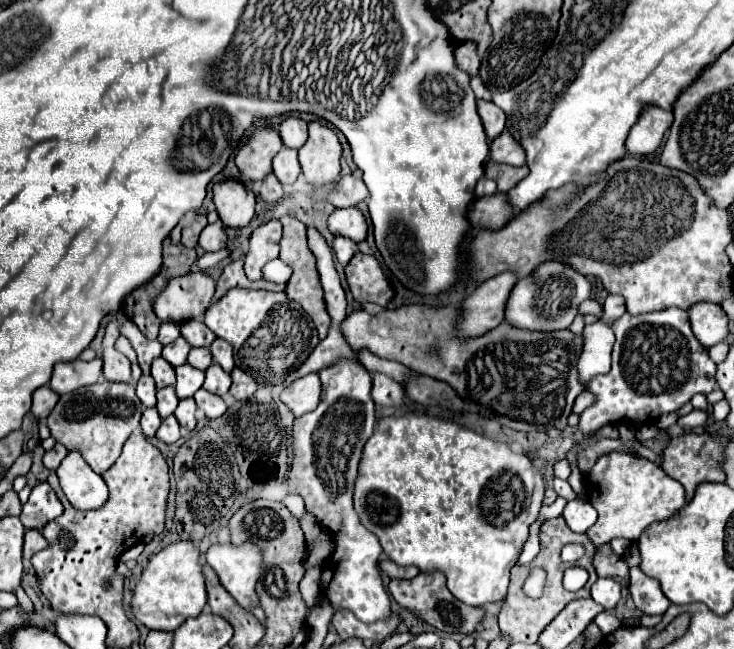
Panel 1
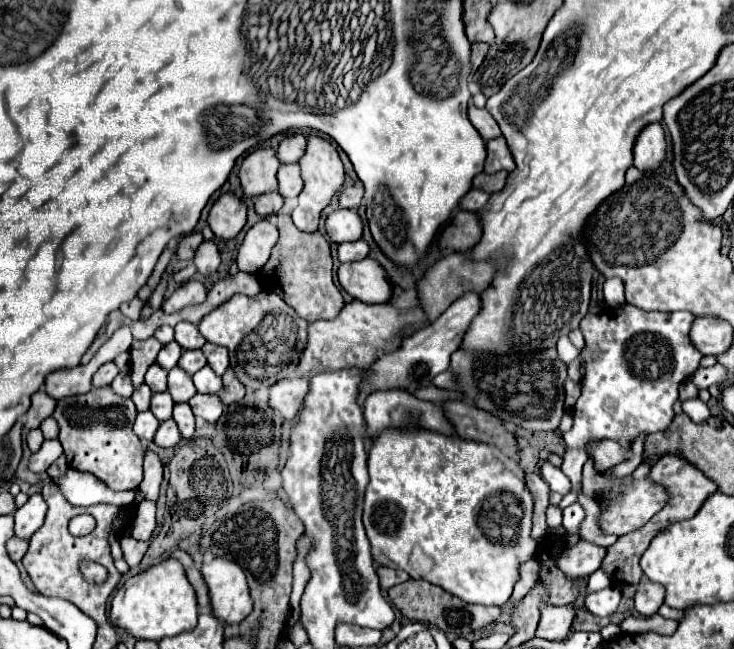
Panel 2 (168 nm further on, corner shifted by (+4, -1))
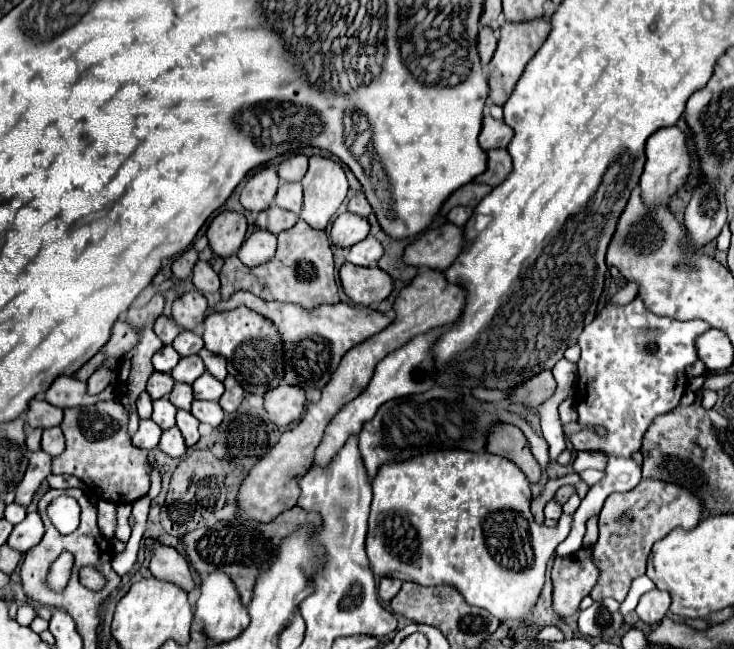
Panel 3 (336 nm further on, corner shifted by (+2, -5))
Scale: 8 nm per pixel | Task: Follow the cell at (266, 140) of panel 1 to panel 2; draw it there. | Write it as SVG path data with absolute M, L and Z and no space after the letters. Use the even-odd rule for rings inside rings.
M261 147L249 153L239 169L239 179L243 185L243 193L247 197L257 197L267 191L277 189L277 151L273 147Z

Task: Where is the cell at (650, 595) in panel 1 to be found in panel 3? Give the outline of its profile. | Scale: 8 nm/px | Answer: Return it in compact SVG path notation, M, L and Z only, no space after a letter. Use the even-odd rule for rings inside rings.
M653 589L649 593L645 593L641 599L639 599L639 605L637 605L637 615L643 623L649 623L649 625L657 625L663 621L663 617L667 615L669 611L669 605L671 605L671 597L669 593L665 591L659 591L659 589Z

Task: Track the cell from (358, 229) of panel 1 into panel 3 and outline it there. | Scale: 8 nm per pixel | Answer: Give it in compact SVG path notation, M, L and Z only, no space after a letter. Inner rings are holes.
M343 213L335 219L331 229L331 241L337 247L353 247L369 235L369 223L355 213Z

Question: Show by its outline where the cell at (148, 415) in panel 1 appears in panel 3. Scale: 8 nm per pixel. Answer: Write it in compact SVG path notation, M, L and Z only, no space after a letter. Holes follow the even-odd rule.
M145 419L145 421L139 423L139 431L133 437L133 445L139 447L139 449L145 449L145 451L151 451L151 449L157 447L159 437L161 437L159 425L151 419Z

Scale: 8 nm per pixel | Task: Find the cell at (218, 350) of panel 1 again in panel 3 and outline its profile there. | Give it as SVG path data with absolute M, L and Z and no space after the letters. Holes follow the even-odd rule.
M201 349L199 351L199 357L203 359L205 363L205 369L219 381L223 381L227 377L227 369L225 369L225 359L221 359L221 355L213 355L211 351L207 349Z

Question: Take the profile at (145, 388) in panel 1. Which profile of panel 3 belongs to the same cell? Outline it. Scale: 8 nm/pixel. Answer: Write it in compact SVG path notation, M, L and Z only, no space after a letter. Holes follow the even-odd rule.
M145 391L137 399L137 413L139 413L139 419L149 419L151 417L151 397Z

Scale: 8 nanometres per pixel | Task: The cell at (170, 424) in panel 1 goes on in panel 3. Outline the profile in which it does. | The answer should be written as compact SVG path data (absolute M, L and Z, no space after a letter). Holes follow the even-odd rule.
M171 427L169 431L163 431L161 435L161 441L157 445L165 455L169 457L183 457L185 451L187 451L187 445L183 443L183 437L181 437L181 431L177 427Z

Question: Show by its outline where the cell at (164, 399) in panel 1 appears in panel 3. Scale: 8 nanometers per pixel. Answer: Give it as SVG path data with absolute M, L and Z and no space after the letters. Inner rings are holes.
M161 397L157 401L153 401L153 415L151 419L165 431L165 429L171 429L175 425L175 413L177 413L177 407L167 399L167 397Z

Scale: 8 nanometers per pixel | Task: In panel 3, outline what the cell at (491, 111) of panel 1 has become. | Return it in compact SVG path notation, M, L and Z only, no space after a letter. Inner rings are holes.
M485 115L483 127L481 127L481 133L479 133L481 149L485 149L485 151L499 149L499 147L505 149L511 139L513 139L513 129L509 125L493 119L491 115Z

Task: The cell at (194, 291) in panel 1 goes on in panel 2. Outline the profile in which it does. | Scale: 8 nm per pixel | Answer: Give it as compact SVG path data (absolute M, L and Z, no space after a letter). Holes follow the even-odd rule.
M191 279L187 283L183 283L181 287L177 287L173 291L173 295L169 299L165 299L165 303L163 303L161 309L165 313L175 313L175 311L179 311L179 309L183 309L187 305L199 305L199 303L203 303L205 295L207 295L205 285L201 281Z

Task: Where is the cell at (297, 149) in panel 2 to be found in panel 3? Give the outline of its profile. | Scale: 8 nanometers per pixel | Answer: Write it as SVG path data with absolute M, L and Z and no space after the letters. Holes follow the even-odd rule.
M291 155L277 167L279 179L285 183L301 181L305 171L307 171L307 157L305 155Z

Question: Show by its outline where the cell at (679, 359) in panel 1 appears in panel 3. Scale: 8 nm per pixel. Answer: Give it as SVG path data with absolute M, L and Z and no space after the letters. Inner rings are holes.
M635 297L627 305L609 303L579 335L581 359L577 363L579 373L573 393L573 401L579 413L579 423L601 425L607 429L607 435L599 437L593 431L579 431L569 437L573 447L579 451L601 451L601 453L613 453L625 457L631 457L633 451L641 449L641 439L647 427L653 423L653 419L679 405L679 399L683 397L687 387L685 367L697 361L695 339L709 329L711 325L705 321L675 321L669 317L653 315L649 309L645 309L641 297Z

